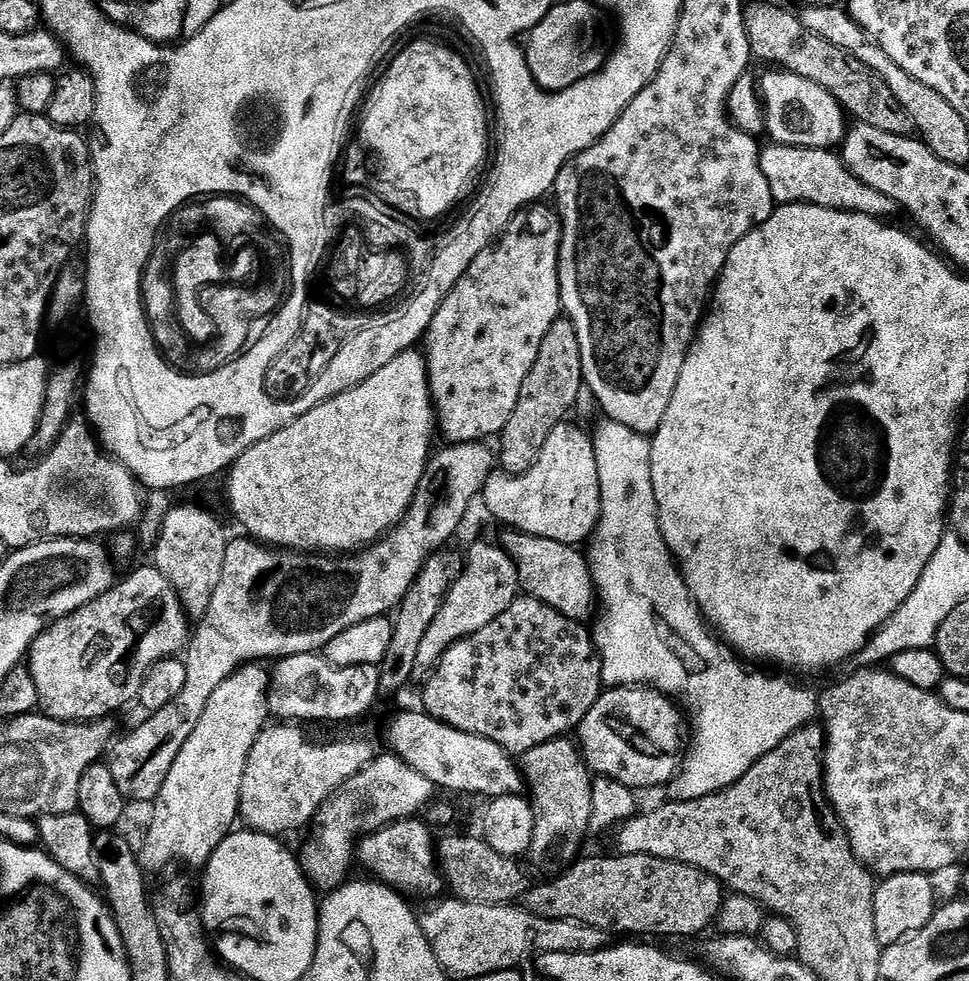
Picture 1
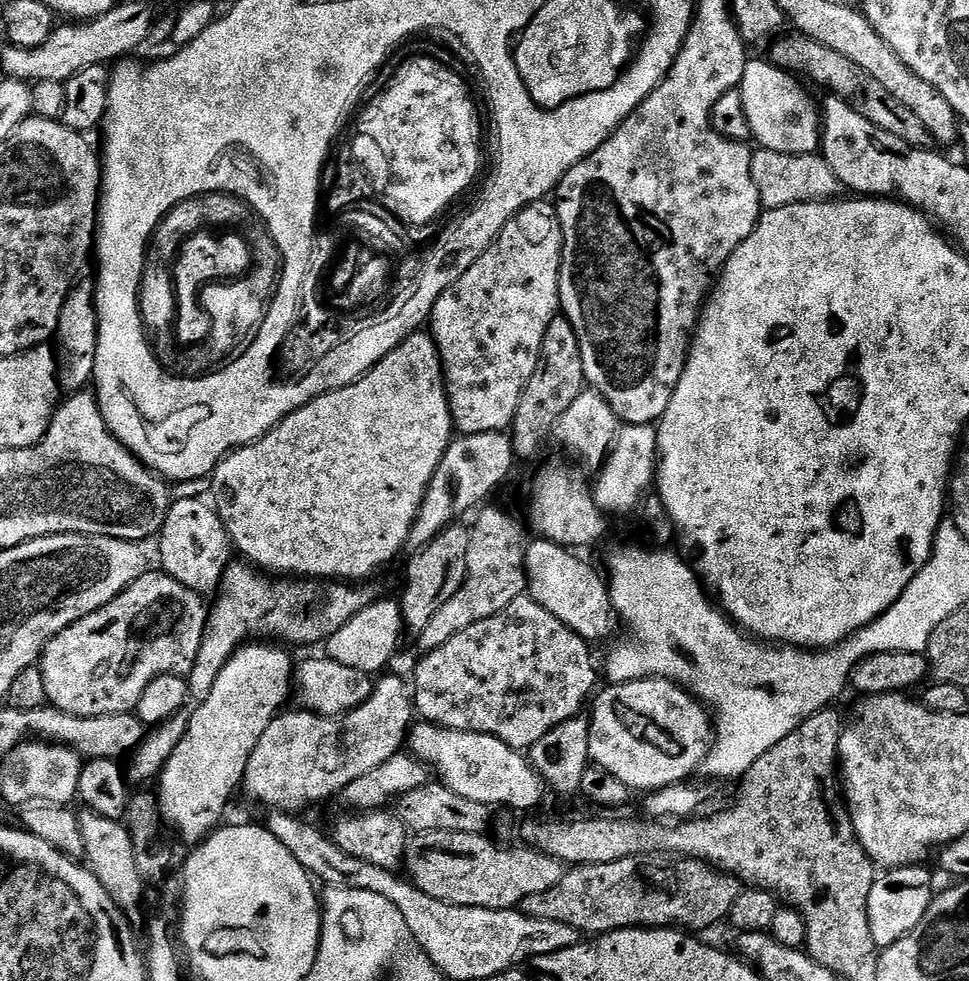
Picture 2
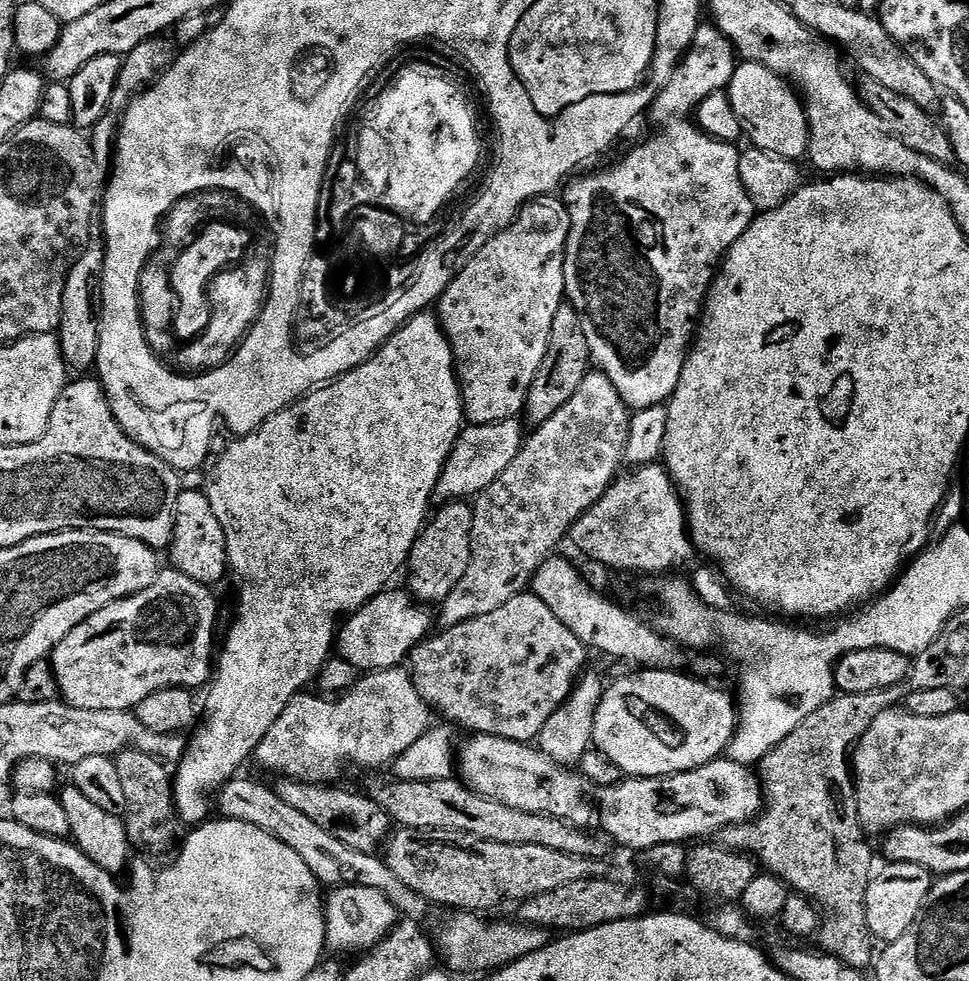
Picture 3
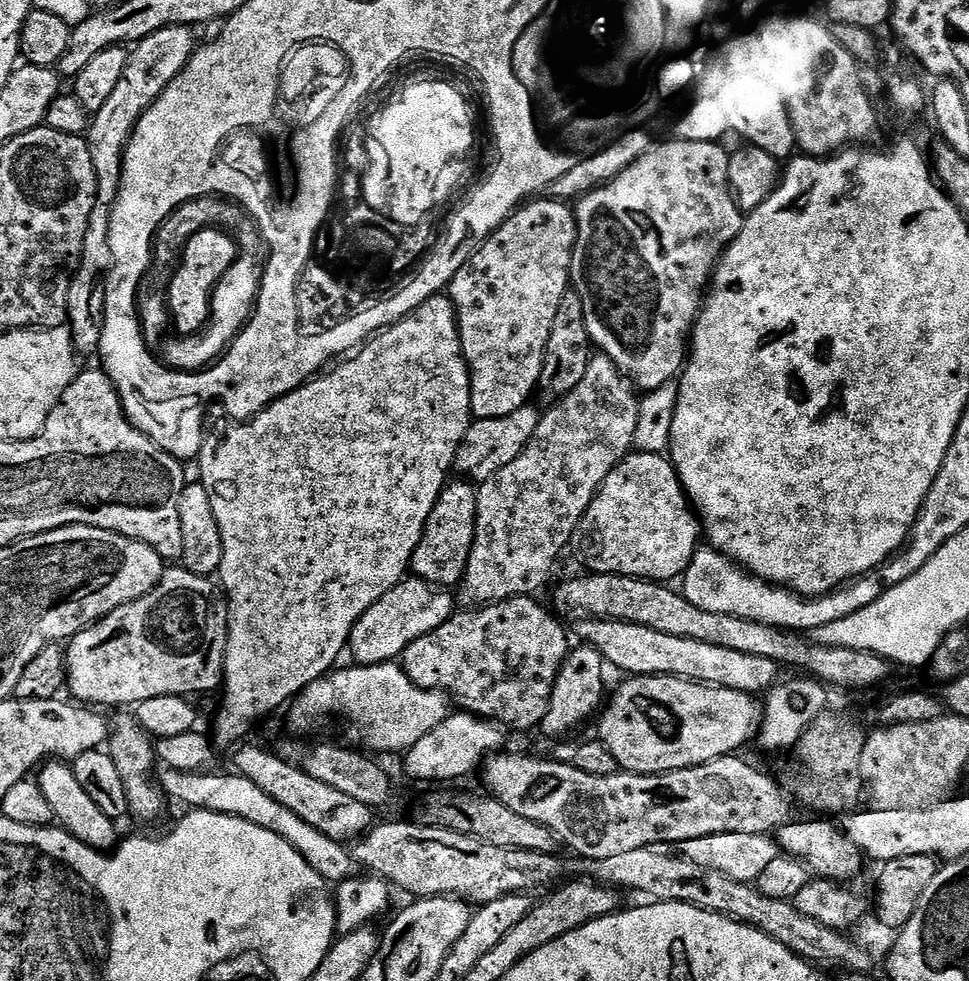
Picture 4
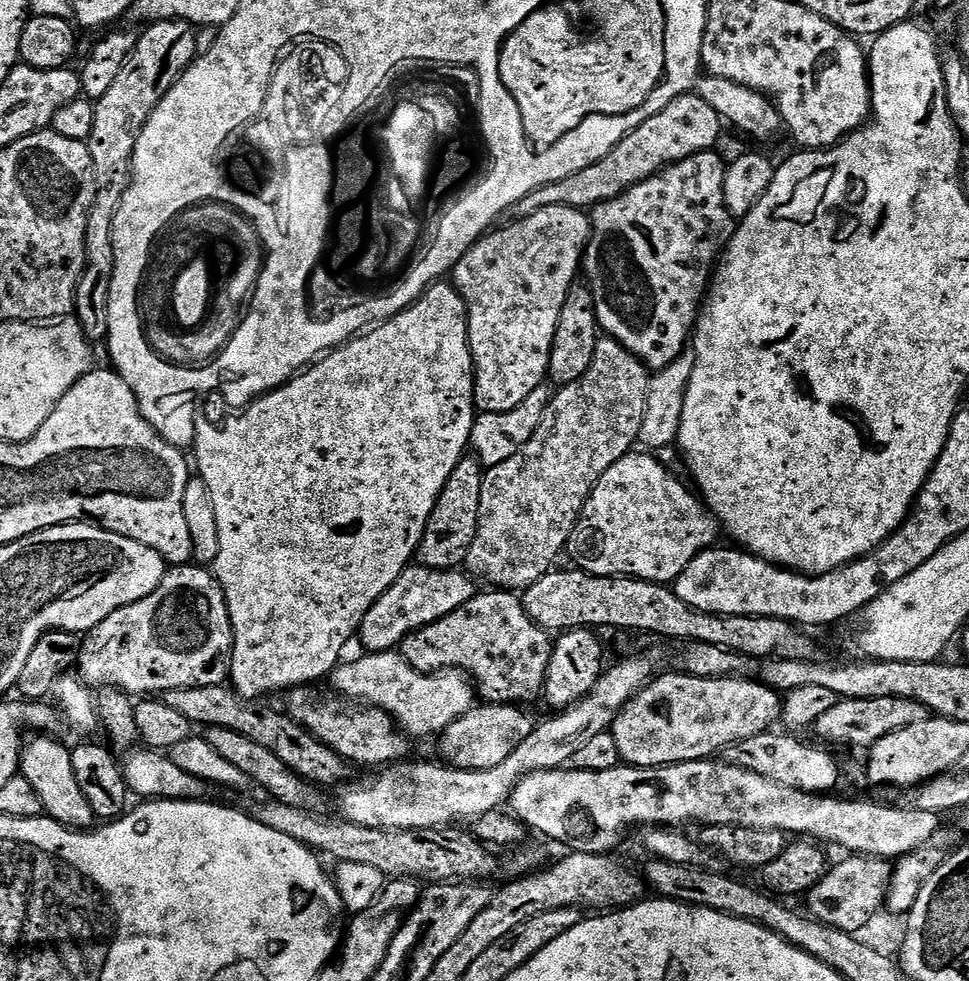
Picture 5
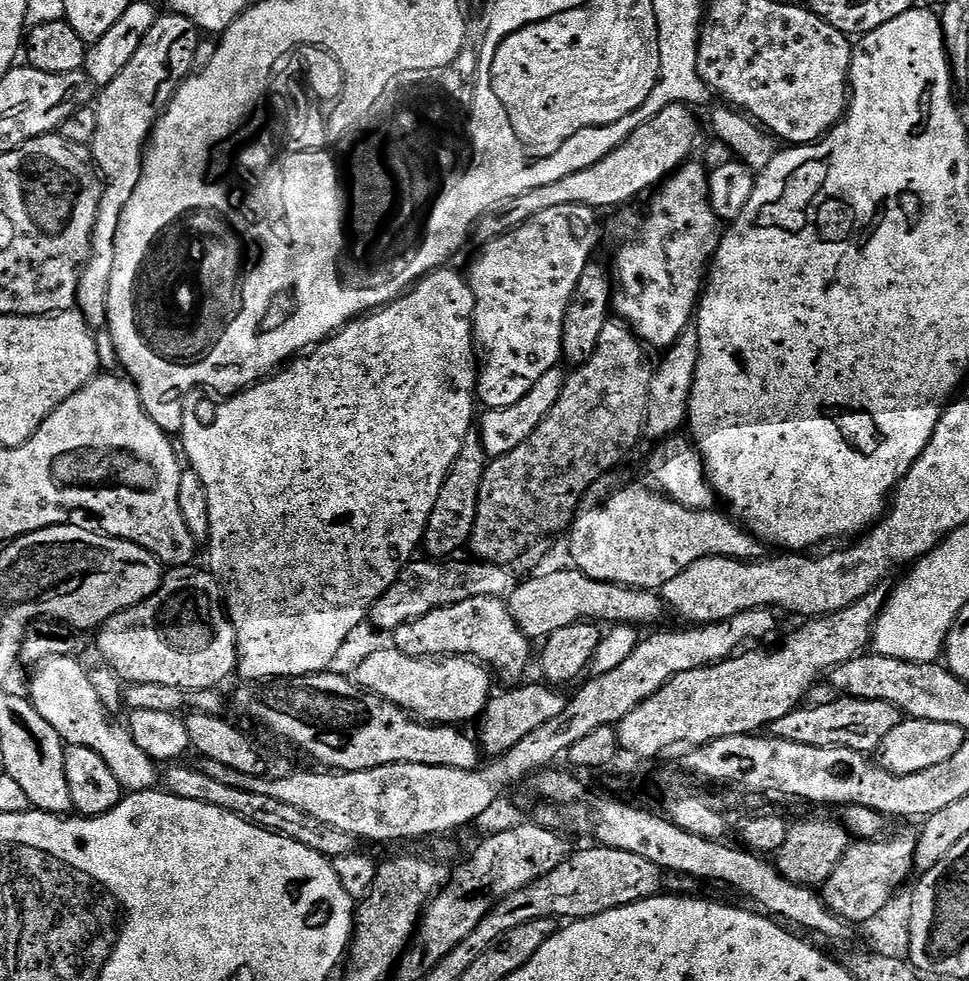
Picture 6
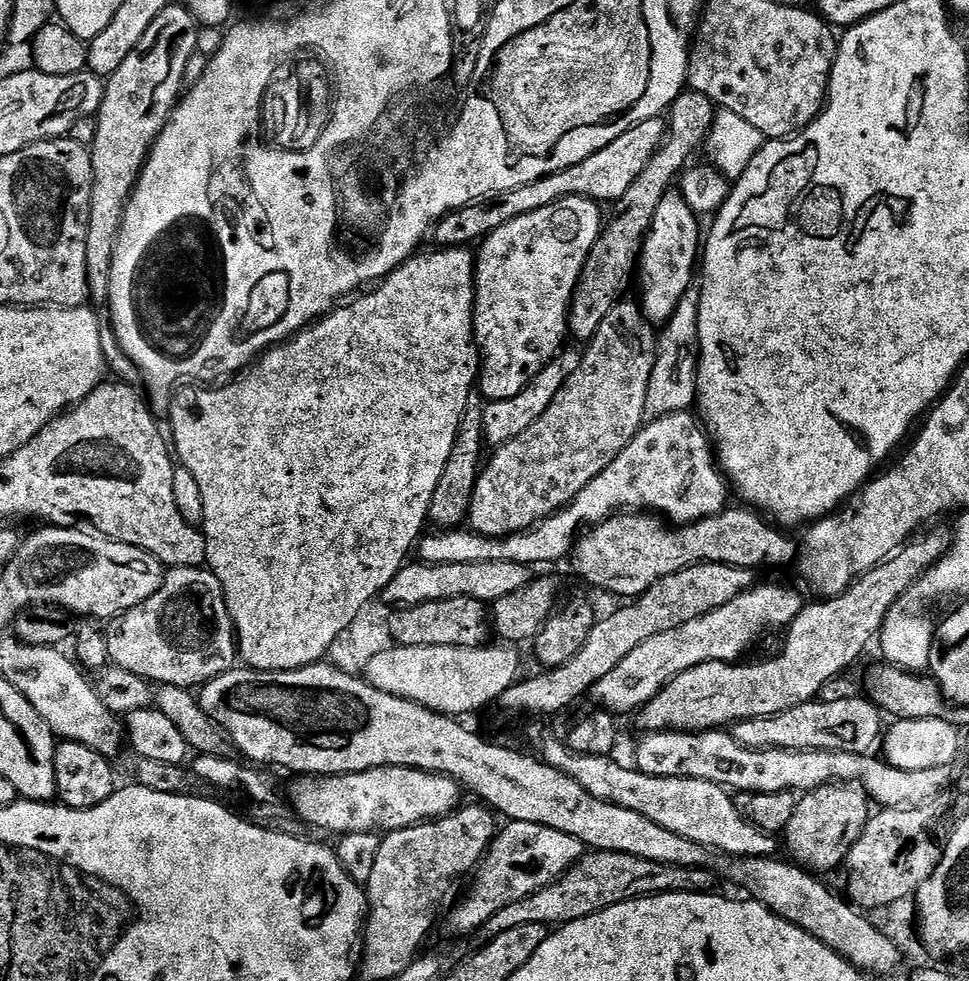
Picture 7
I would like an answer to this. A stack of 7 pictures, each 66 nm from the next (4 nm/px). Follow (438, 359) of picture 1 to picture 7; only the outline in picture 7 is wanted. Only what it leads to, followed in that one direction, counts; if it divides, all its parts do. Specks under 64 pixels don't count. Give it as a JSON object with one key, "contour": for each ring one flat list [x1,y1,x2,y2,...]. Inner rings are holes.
{"contour":[[571,196,562,198,550,206,542,206,542,210,534,210,534,214,524,214,514,218,514,222,506,222,490,235,485,236,479,245,480,252,476,256,476,307,474,309,474,327,476,330,476,347,480,353,481,370,478,377,478,391,485,401,505,400,514,398,514,394,522,394,532,379,545,368,550,361,561,351,563,340,568,336,568,311,572,308,572,295,578,286,580,276,584,273,586,258,590,250,598,242,600,230,606,223,606,216,600,213,601,205,597,201,585,196]]}

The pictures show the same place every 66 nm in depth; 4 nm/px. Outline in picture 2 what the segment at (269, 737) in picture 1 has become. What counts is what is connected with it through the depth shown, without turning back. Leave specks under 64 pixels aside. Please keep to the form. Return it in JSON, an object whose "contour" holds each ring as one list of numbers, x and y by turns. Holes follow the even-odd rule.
{"contour":[[381,675,375,681,370,698,366,698,362,706,344,716,320,716,303,710,281,711,274,722,266,726,266,734,262,734,258,746,254,746,254,754,250,754,243,791,248,791,258,803,265,804,265,809,300,814,311,804,320,804,331,796,339,797,350,782,362,778,362,774,370,774,370,770,378,770,382,762,398,755,403,749,400,747,403,744,405,747,414,723,414,700,398,677,388,675]]}

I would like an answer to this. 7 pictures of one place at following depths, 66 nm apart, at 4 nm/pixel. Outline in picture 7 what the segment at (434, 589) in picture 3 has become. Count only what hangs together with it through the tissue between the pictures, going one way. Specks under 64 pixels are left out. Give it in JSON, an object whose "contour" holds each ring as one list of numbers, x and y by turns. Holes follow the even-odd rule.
{"contour":[[472,391,466,410,462,414,462,422,458,426,458,434,454,438,454,450,450,450,450,462,446,462,446,470,442,470,442,478,438,478,438,490,434,490,434,498,428,511,428,519,433,525,436,523,437,529,456,530,468,519,470,502,474,498,474,486,478,482,482,471,482,461,485,459,485,403,479,391]]}

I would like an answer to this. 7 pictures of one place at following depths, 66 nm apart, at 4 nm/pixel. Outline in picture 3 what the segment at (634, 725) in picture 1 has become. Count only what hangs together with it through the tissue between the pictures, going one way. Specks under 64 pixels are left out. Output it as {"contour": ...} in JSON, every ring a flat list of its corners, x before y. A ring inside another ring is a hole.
{"contour":[[645,668,643,670,632,670,629,676,624,676,621,680,616,680,607,685,602,694,601,704,598,706,597,714,594,715,594,728,592,743,595,751,600,752,610,762,623,772,628,778,641,780,642,778,662,778,663,776,673,776,674,774,682,774,689,772,695,768,706,766,711,760,719,760,727,753,728,745,732,743,734,734,736,733,736,721,738,719,738,704,728,692,723,692,720,688,715,688,715,683,709,682,704,678,697,678,695,675,687,674,680,670,669,670,667,668]]}

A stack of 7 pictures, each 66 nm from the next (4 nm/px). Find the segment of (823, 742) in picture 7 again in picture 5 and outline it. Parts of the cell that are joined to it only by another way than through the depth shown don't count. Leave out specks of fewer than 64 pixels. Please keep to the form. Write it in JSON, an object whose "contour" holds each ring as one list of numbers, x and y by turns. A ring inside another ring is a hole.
{"contour":[[908,698,839,699,836,705,826,710,826,714,822,714,822,718,816,720,814,731,832,744,853,744,856,748,867,750,886,738,886,734,894,734,894,730,906,730,906,726,918,726,918,722,929,719,928,708,920,702,910,702]]}

